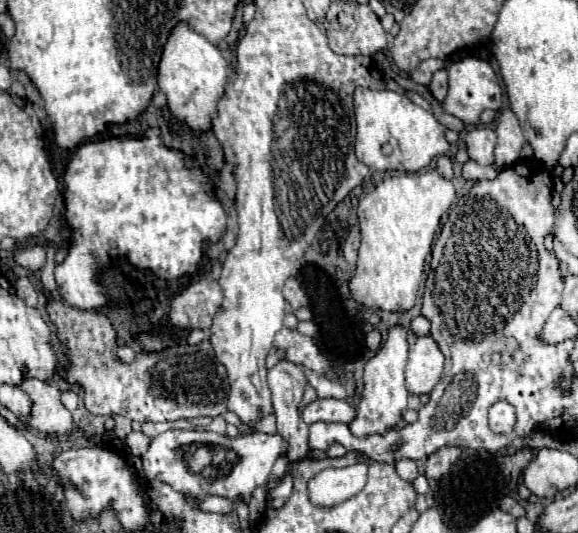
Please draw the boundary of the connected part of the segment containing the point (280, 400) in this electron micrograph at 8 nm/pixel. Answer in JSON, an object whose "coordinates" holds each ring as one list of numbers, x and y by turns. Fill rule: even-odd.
{"coordinates":[[279,361,273,369,269,369,267,373,267,383,273,395,273,409,275,409,275,417,277,417,277,431,279,435,287,441,287,457,289,461,299,461,305,459,309,455,309,425,303,423,301,415,299,415,299,403,307,385,307,379,303,375,303,367,289,363,289,361]]}

